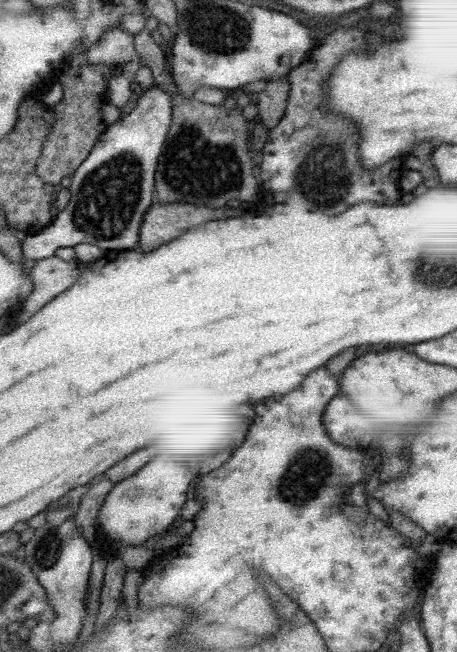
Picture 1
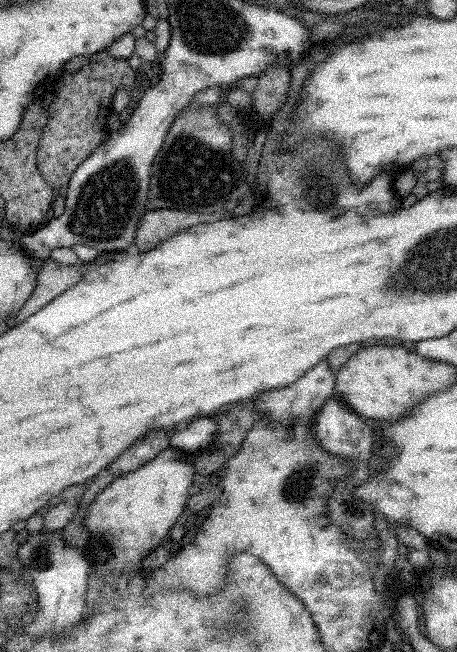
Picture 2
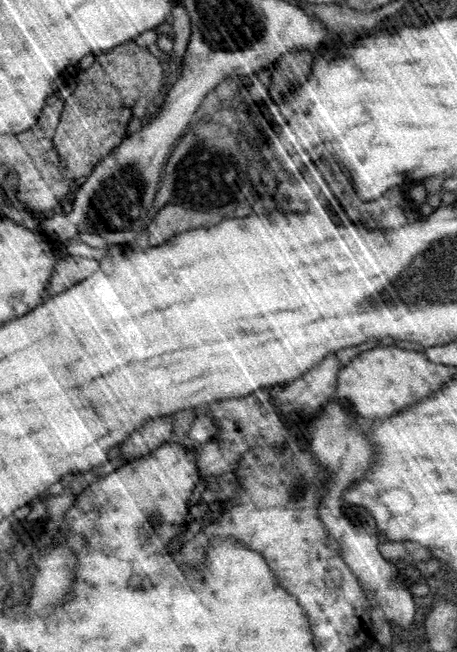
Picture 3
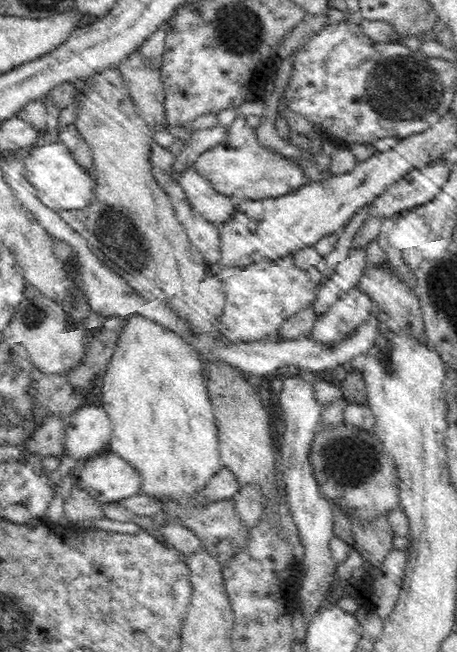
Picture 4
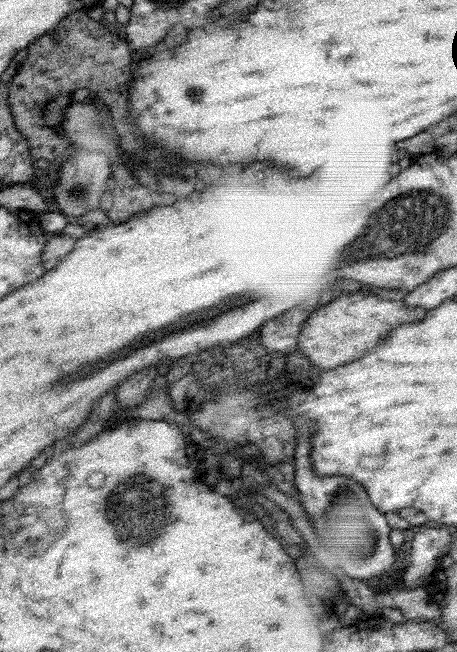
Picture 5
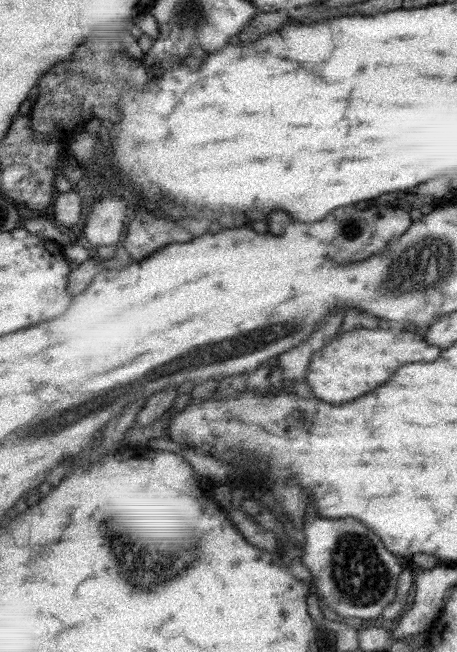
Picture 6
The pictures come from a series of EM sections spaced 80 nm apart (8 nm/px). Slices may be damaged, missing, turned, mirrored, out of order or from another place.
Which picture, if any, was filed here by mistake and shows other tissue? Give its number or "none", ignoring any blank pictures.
4

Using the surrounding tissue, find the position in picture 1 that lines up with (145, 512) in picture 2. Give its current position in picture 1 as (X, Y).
(145, 512)

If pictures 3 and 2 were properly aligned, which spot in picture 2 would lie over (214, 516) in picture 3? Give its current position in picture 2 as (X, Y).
(213, 519)

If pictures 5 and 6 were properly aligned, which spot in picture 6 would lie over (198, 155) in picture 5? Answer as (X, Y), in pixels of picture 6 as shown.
(219, 190)

